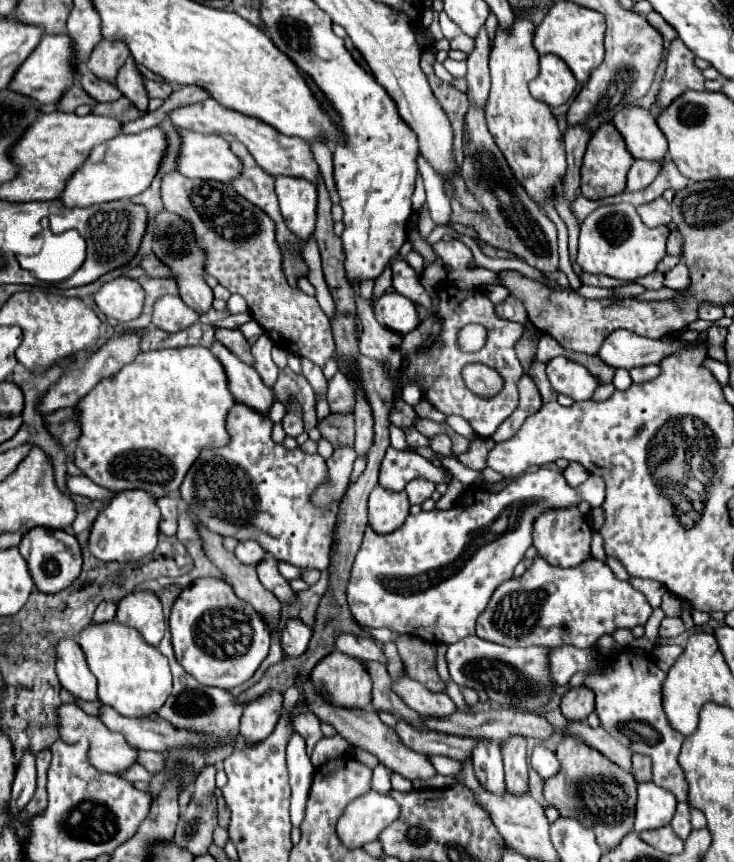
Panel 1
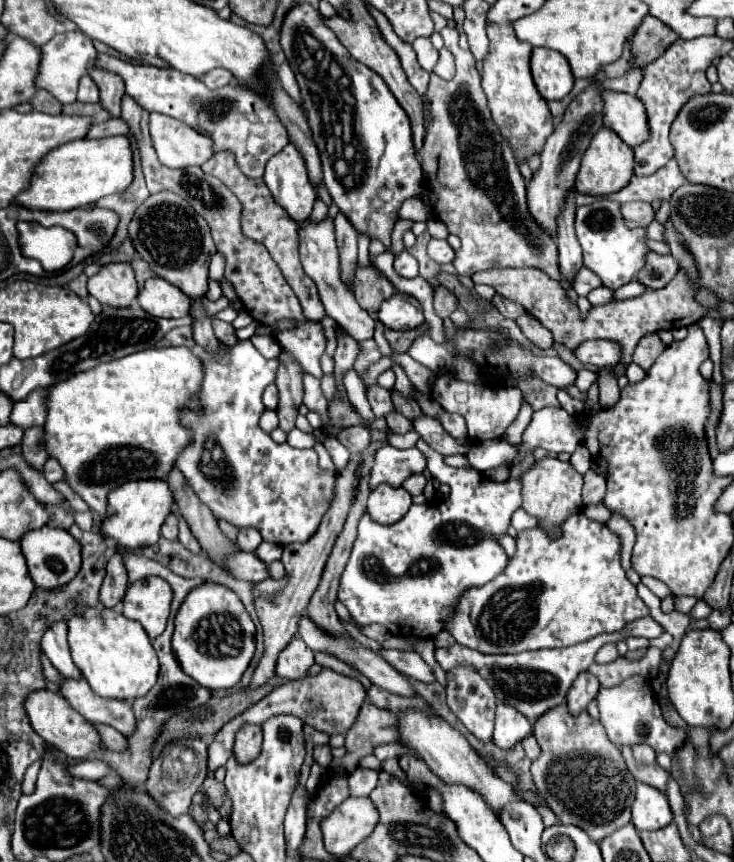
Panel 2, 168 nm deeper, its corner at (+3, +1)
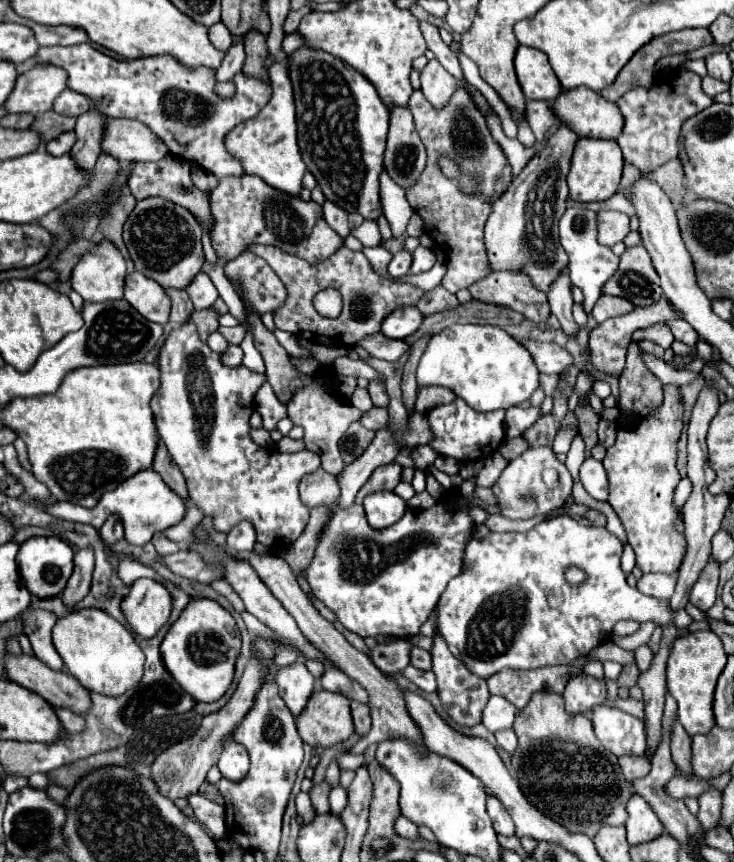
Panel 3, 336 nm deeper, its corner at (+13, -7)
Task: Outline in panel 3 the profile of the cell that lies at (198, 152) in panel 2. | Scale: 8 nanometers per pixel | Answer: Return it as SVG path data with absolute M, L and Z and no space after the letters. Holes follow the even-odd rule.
M106 118L104 134L102 134L102 152L114 156L118 162L132 162L132 160L136 160L136 162L156 162L156 160L160 160L168 154L168 148L150 128L146 128L138 120Z

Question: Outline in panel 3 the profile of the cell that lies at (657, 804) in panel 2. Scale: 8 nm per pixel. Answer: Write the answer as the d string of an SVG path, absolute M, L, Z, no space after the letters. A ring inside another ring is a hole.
M638 794L628 800L628 820L626 820L626 840L630 846L650 842L664 832L660 818L652 812L652 806Z

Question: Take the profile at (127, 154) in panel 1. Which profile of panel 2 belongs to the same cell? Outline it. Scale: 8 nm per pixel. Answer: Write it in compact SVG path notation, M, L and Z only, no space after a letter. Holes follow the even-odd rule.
M110 136L100 140L74 140L52 150L34 172L34 180L16 204L34 210L74 210L96 204L100 198L124 192L134 180L134 160L128 136Z

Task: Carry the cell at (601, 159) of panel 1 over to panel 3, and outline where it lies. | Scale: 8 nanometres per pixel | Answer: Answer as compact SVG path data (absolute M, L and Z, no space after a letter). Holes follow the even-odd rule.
M580 138L574 156L572 156L572 168L568 172L568 186L570 186L570 198L576 202L600 202L608 200L612 194L618 192L620 178L622 178L622 152L616 140L596 140L596 138Z

